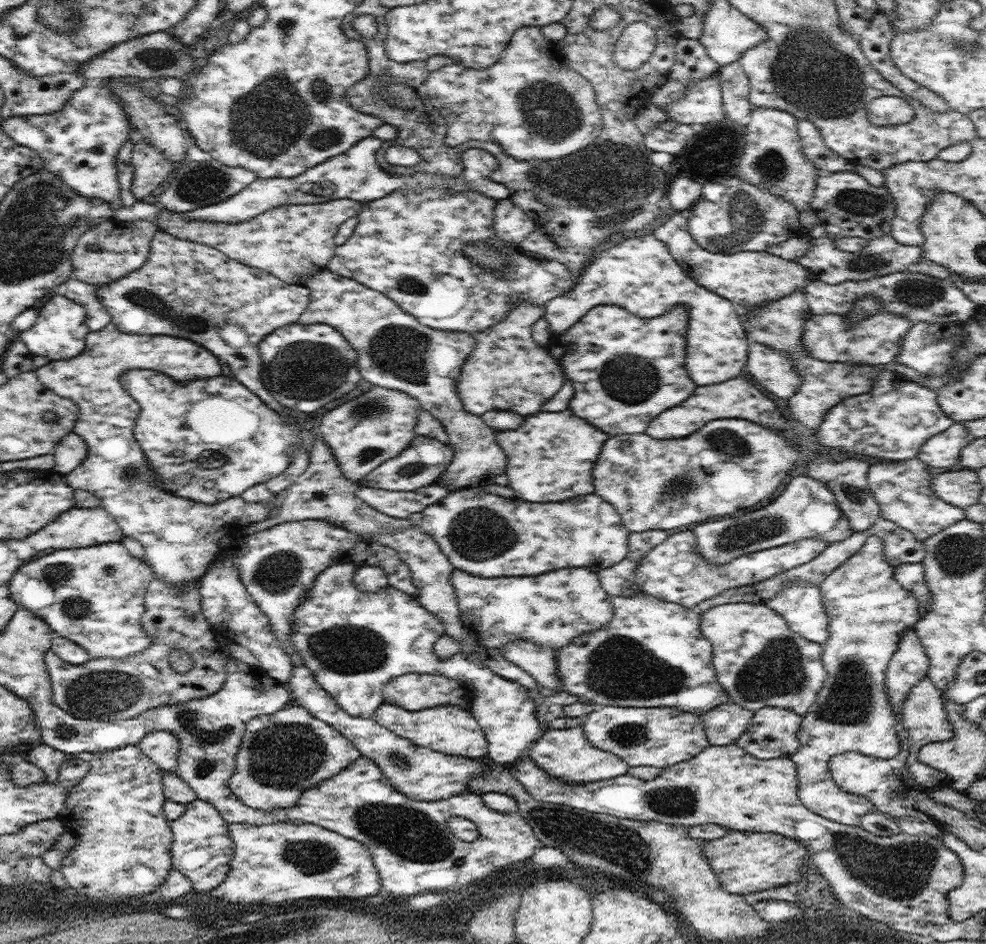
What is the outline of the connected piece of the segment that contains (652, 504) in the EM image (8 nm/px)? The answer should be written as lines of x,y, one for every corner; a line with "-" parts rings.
732,418
732,420
712,420
708,422
704,428
700,428
698,432
694,432
692,436
684,436
684,438
672,438
672,440
652,440
652,436
648,434
632,434
632,436
614,436
608,438
604,442
604,448
600,452
600,458
598,458
598,464
594,466
594,493
601,496
604,500
607,500
618,512
622,520
622,525
629,532
645,532
648,530
661,529
664,531
682,528
682,526
688,526
688,524
696,524
696,522
704,522
708,518
714,518
714,516
724,516
724,514
732,514
736,512
738,508
748,508
748,506
754,506
758,502
762,502
766,496
773,494
778,488
781,488
784,482
793,475
800,467
802,462
802,454
798,450
797,446
792,446
787,442
787,438
775,430
775,428
766,428
761,424
752,422
749,420
740,420
740,418

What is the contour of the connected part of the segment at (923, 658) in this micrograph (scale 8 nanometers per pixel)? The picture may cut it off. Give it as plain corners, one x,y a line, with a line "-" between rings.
906,629
901,636
898,650
892,656
886,671
885,690
889,703
900,717
900,704
908,691
928,674
930,660
916,631

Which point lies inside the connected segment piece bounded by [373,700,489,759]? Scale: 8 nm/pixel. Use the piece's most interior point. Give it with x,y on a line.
450,729

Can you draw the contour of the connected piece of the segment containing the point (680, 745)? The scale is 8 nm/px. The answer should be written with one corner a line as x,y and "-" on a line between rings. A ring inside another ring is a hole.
603,706
587,714
581,727
596,748
619,756
630,767
668,768
696,756
709,745
699,715
674,707

